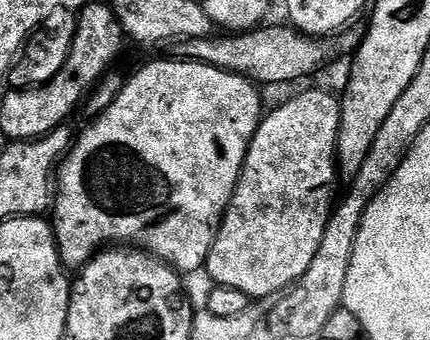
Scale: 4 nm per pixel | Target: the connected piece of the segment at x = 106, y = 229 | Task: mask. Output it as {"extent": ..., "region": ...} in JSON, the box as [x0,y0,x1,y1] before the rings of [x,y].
{"extent":[52,57,264,273],"region":[[[181,57],[173,58],[146,63],[126,84],[121,84],[112,105],[108,105],[106,112],[91,122],[94,124],[83,135],[79,134],[75,138],[70,150],[66,152],[56,172],[56,198],[52,208],[52,216],[54,215],[52,226],[54,242],[58,244],[58,253],[67,268],[81,268],[95,252],[107,245],[133,245],[135,248],[150,252],[162,262],[170,264],[179,273],[201,272],[205,268],[206,258],[216,241],[230,198],[238,184],[250,142],[264,118],[262,95],[258,92],[261,91],[259,84],[252,79],[245,79],[243,75],[222,71],[219,67],[213,67],[207,63],[192,63]]]}

